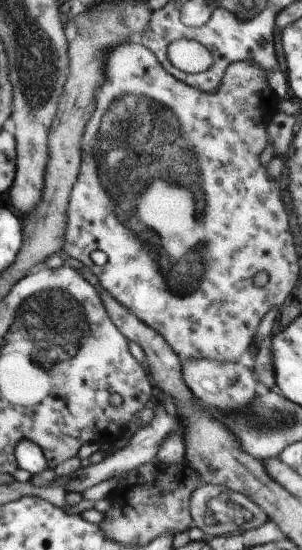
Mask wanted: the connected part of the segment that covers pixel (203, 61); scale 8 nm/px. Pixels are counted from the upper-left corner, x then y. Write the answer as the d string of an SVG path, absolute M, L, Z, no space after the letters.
M178 39L169 44L168 58L185 72L206 71L212 66L212 53L197 40Z

